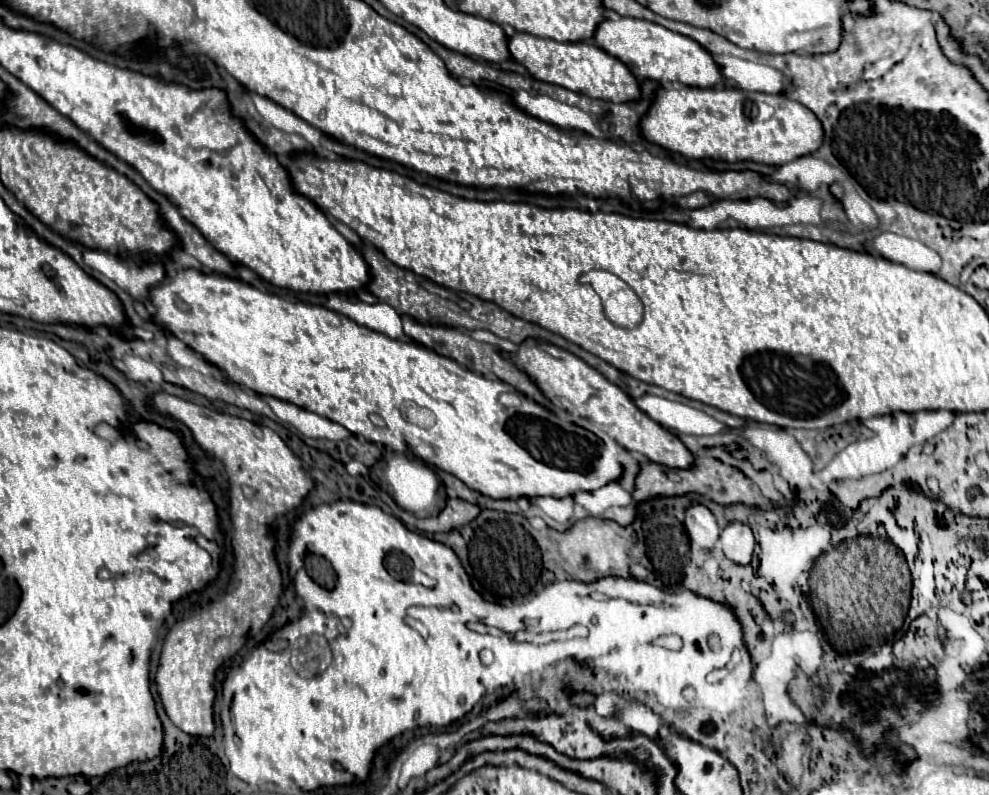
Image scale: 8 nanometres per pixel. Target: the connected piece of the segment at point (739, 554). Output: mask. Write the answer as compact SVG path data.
M730 522L720 534L720 542L722 542L722 550L728 560L740 566L746 566L752 562L754 536L752 536L750 526L742 522Z

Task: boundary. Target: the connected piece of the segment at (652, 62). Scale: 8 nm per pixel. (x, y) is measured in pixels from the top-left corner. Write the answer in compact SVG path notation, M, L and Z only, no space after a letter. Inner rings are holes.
M621 17L607 18L598 25L592 40L587 40L587 42L594 43L596 41L600 48L606 50L612 56L620 58L624 64L628 64L629 70L637 79L646 78L646 80L656 80L656 82L662 82L662 84L678 82L678 84L692 86L692 88L714 88L722 80L722 72L720 72L718 62L712 58L712 54L704 46L700 46L696 40L692 40L688 36L676 34L676 32L672 32L672 30L660 26L660 24L648 22L648 20Z

